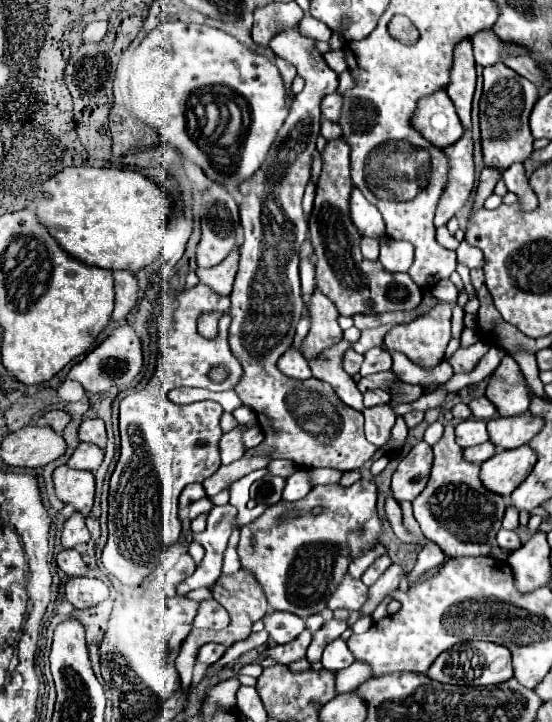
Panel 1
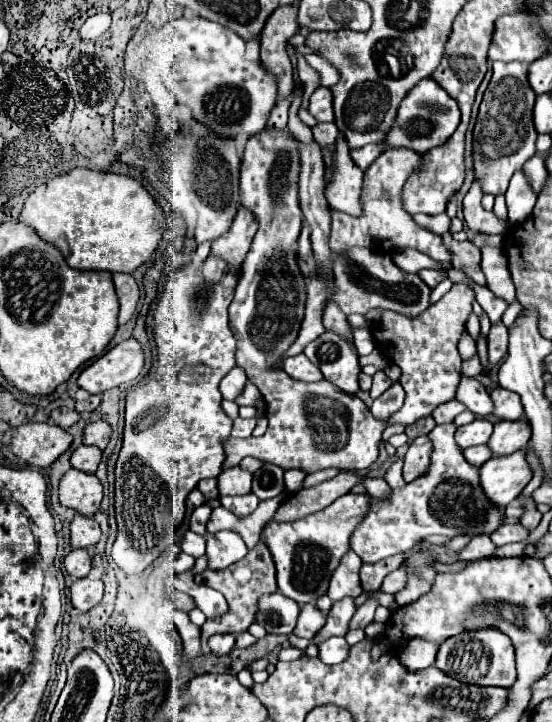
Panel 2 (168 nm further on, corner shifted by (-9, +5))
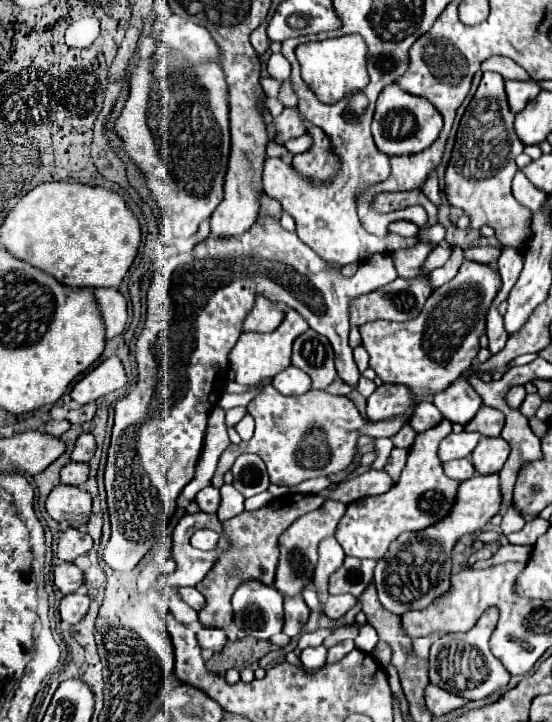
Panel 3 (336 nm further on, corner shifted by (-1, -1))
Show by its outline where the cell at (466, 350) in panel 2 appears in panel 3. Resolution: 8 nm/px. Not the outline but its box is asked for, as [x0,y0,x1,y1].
[433,379,481,425]

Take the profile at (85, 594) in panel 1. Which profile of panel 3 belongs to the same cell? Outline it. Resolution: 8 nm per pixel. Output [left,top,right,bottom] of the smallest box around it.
[59,593,89,625]

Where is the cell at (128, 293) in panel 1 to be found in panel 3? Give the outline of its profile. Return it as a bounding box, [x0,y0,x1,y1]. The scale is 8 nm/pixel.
[93,289,127,339]

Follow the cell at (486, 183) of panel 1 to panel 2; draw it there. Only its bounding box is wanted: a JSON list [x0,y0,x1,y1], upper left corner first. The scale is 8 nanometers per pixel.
[463,183,509,233]

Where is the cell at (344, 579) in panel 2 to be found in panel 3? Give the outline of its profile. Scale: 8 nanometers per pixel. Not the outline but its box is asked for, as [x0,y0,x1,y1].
[313,537,345,597]

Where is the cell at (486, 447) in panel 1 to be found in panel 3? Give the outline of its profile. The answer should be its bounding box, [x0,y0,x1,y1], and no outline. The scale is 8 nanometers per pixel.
[443,459,475,481]

